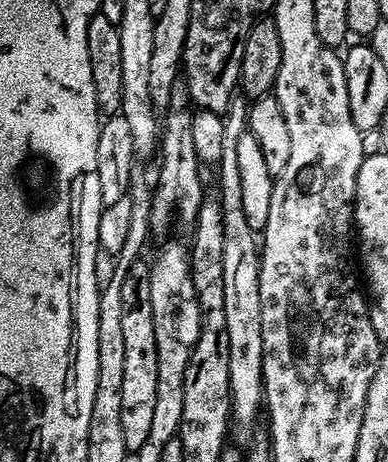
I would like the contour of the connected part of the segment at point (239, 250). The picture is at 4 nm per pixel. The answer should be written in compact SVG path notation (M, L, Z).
M237 92L229 100L229 108L226 114L223 115L223 123L225 124L225 133L223 133L223 151L221 152L221 160L217 163L217 170L219 170L219 191L217 196L223 208L223 219L225 220L225 237L223 237L223 251L224 251L224 279L222 287L225 288L225 332L229 332L229 392L231 393L231 426L233 427L233 438L242 444L250 443L251 439L255 437L255 431L260 425L259 414L261 418L261 411L265 406L265 399L263 396L263 345L261 344L261 276L259 275L259 255L261 253L261 242L257 237L257 232L253 228L249 228L249 219L245 217L245 208L241 208L241 176L237 176L237 140L247 130L247 107L249 105L248 99L242 93Z

